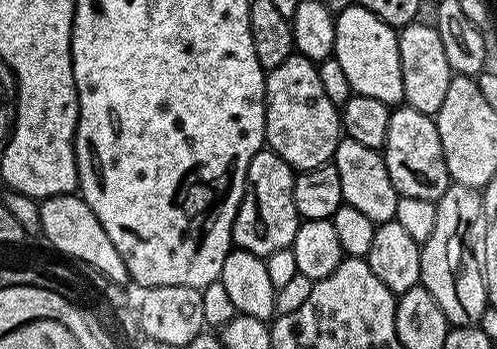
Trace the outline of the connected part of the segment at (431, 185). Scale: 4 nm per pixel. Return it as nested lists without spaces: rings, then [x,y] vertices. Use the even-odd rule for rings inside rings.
[[[404,104],[402,107],[392,108],[389,135],[385,135],[381,152],[385,159],[385,167],[389,171],[389,179],[393,179],[393,187],[400,197],[436,202],[453,184],[445,167],[441,135],[437,135],[434,116],[417,111],[412,105]]]

